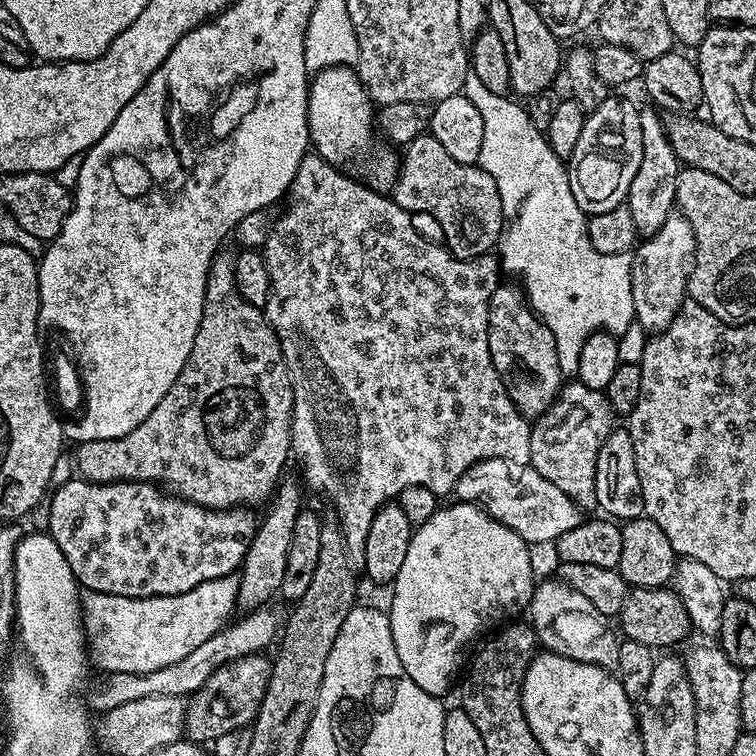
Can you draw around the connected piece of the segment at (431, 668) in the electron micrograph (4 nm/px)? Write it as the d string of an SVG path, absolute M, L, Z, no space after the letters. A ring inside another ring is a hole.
M451 503L445 508L444 505L437 507L436 513L413 531L402 570L398 570L398 578L390 588L392 608L387 609L394 650L398 650L398 658L406 674L410 674L410 678L414 678L426 694L437 698L444 698L452 683L453 688L457 683L468 643L476 639L479 641L487 628L495 629L519 617L516 615L519 612L521 615L531 602L534 587L528 541L510 526L495 520L479 504Z

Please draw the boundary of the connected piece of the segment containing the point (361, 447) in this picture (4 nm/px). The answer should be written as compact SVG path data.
M315 150L308 151L302 158L290 189L292 205L280 217L275 217L271 232L262 247L266 270L270 274L270 294L262 311L272 323L282 346L284 361L288 364L294 390L292 452L304 467L303 483L308 483L316 492L324 492L325 498L336 507L335 519L339 523L340 533L344 535L348 554L352 557L353 565L360 566L364 563L370 522L374 522L374 514L380 507L399 498L406 486L419 484L426 486L426 490L434 490L436 497L444 498L447 492L449 495L455 489L458 478L462 478L470 466L481 460L506 460L512 466L527 465L530 461L532 424L529 417L521 416L514 406L490 358L488 303L494 290L502 283L499 259L492 254L461 258L445 245L444 249L442 245L427 240L412 225L413 213L402 210L402 206L398 206L391 195L376 192L359 179L351 180L344 172L347 171L335 164L327 164Z

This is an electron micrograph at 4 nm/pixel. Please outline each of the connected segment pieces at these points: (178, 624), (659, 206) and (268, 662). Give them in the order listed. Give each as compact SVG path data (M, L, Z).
M233 574L202 582L186 594L150 598L122 598L118 594L85 591L81 595L81 607L91 665L95 669L101 668L104 674L150 674L154 670L162 670L162 666L181 661L233 619L232 611L236 612L238 608L239 582L239 575Z
M647 107L640 108L642 162L638 162L638 174L632 176L626 201L630 214L634 217L636 231L644 238L662 230L662 222L666 222L666 218L673 215L676 208L678 174L682 167L682 162L674 154L674 146L668 137L665 117L655 107Z
M264 654L243 656L210 674L210 678L192 693L184 709L184 736L201 745L247 729L256 719L272 674L272 660Z

